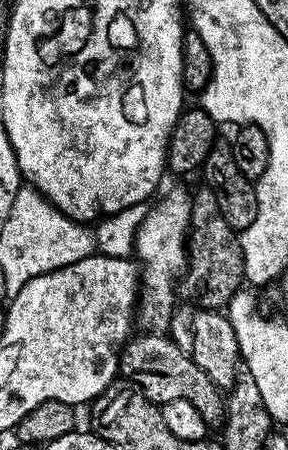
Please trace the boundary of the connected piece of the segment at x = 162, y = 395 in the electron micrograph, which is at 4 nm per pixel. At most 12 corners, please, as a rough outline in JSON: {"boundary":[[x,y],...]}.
{"boundary":[[134,334],[120,378],[160,405],[191,401],[207,425],[226,396],[168,334]]}

